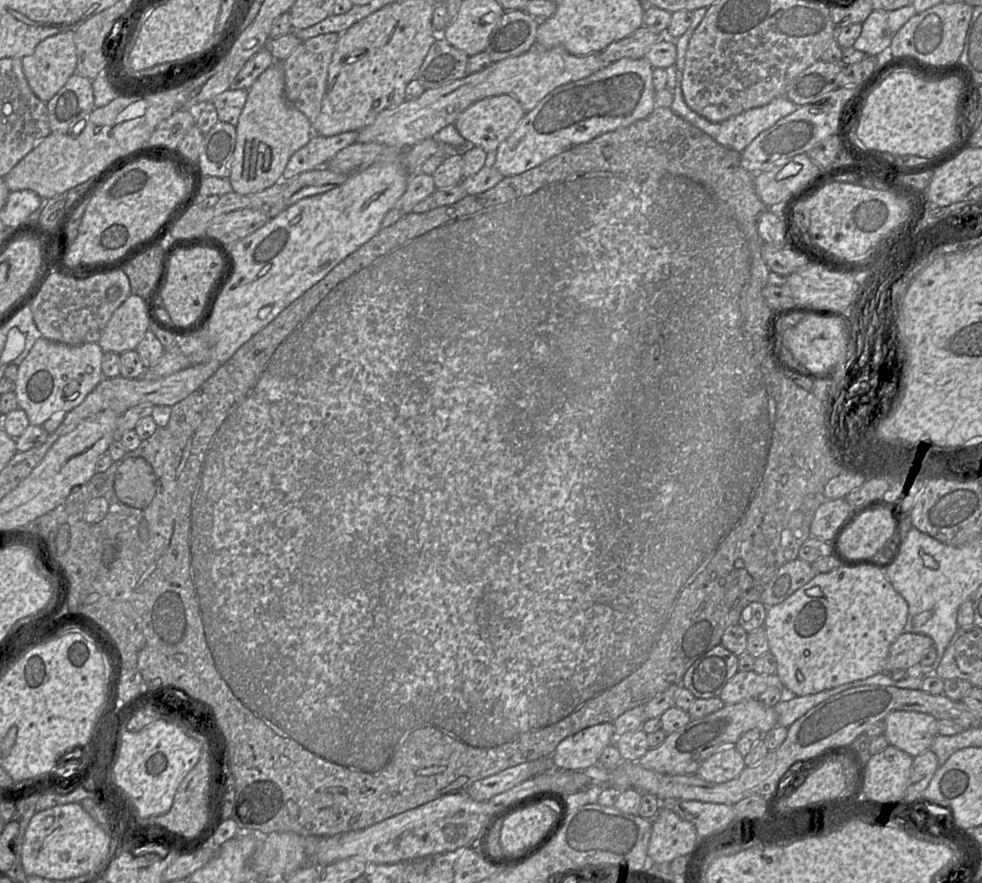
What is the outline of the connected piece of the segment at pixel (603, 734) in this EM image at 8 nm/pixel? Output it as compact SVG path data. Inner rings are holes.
M614 724L594 725L565 738L552 754L552 765L560 769L585 770L599 764L603 750L614 743Z

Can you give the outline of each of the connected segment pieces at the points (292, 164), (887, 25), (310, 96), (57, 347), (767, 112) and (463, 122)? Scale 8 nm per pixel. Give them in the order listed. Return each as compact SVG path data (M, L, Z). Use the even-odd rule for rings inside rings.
M358 131L344 132L332 137L313 135L311 140L295 152L282 174L282 181L290 181L300 174L326 167L338 152L356 143Z
M913 5L898 10L873 10L862 23L860 36L853 48L871 57L877 57L888 48L899 29L914 15Z
M338 33L321 34L303 41L283 62L285 97L311 122L320 114L326 92L328 67L339 39Z
M43 337L36 340L18 366L13 390L18 408L25 411L29 425L42 426L54 413L69 412L80 405L104 378L103 354L98 343L66 345Z
M699 8L693 11L693 20L689 25L688 29L685 31L683 35L681 35L676 41L676 49L677 49L677 56L676 56L676 85L673 90L673 101L670 106L670 109L673 111L674 114L680 116L685 121L689 122L690 124L694 125L702 132L706 133L710 137L712 137L716 142L720 145L735 150L741 153L751 142L752 140L758 136L764 130L773 126L777 121L782 119L783 117L793 113L799 106L791 102L786 96L779 96L773 99L770 103L749 109L744 111L738 115L732 116L724 121L721 122L711 122L706 118L700 116L696 112L694 112L690 107L686 104L682 89L681 89L681 82L683 77L683 66L685 55L688 47L689 40L694 33L695 29L698 27L700 22L702 21L703 17L705 16L707 8Z
M498 95L472 104L459 115L453 125L469 146L478 146L486 152L491 152L514 132L524 114L524 110L515 98Z

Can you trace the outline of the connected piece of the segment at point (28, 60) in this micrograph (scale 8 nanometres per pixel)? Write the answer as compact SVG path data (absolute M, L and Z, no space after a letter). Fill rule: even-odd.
M63 31L40 42L33 52L21 59L22 69L33 93L47 103L75 73L77 64L74 31Z

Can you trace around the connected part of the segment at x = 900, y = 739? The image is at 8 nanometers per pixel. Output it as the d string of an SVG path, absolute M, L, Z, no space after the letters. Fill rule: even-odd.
M892 711L884 719L884 736L892 745L911 757L930 749L938 735L938 720L932 715L916 711Z

